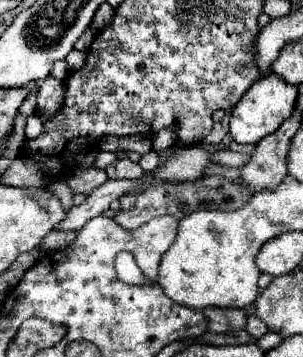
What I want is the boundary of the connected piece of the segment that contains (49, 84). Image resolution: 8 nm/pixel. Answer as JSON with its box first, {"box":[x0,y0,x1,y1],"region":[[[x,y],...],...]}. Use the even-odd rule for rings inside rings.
{"box":[38,76,62,116],"region":[[[52,76],[42,80],[40,92],[38,92],[38,116],[50,116],[50,112],[58,110],[58,104],[62,104],[62,80],[56,80]]]}

